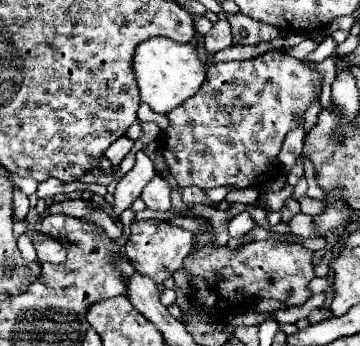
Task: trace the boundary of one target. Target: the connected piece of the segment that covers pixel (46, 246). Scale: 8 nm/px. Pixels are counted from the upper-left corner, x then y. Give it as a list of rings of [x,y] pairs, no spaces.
[[[30,235],[30,239],[32,239],[34,247],[36,247],[40,263],[44,263],[44,261],[62,263],[66,259],[66,251],[58,241],[54,241],[54,239],[46,237],[46,235]]]

